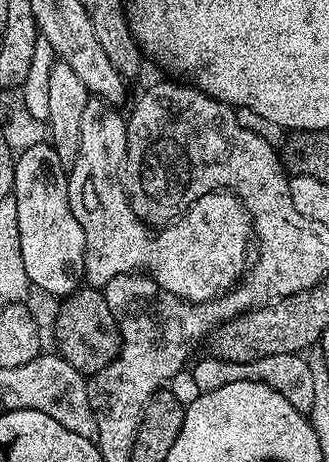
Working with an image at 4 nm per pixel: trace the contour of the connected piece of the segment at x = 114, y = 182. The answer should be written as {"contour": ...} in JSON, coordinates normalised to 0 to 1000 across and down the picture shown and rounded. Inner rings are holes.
{"contour":[[[277,208],[264,216],[240,294],[240,340],[207,370],[216,459],[258,504],[255,608],[274,621],[316,623],[337,606],[350,606],[350,597],[438,589],[489,626],[553,652],[632,645],[650,630],[681,628],[708,602],[720,602],[723,587],[736,587],[763,567],[757,515],[763,524],[775,500],[745,446],[717,420],[650,416],[593,433],[581,452],[553,463],[541,478],[477,496],[444,489],[422,476],[422,468],[410,468],[392,426],[380,420],[374,361],[386,329],[386,255],[356,238],[365,236],[347,223],[316,221],[307,212]]]}

